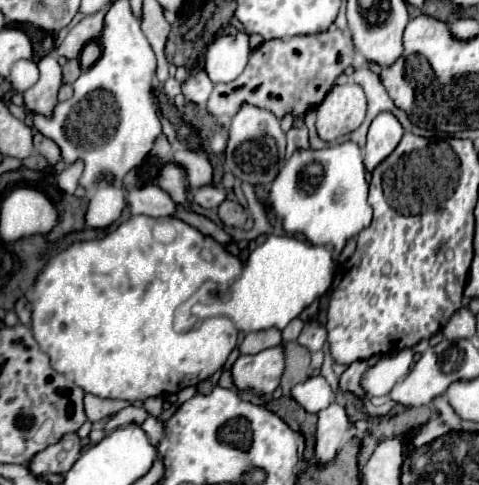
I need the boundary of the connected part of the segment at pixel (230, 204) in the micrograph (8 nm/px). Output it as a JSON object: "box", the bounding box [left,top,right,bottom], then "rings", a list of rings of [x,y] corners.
{"box":[219,201,247,227],"rings":[[[223,201],[219,205],[219,219],[227,227],[243,227],[247,221],[247,211],[241,203],[237,201]]]}

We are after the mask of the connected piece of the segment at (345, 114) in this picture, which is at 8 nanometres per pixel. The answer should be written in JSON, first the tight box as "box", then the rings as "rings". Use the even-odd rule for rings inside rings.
{"box":[317,85,365,143],"rings":[[[337,85],[329,91],[317,111],[317,133],[331,143],[341,135],[355,131],[365,119],[365,93],[359,85]]]}

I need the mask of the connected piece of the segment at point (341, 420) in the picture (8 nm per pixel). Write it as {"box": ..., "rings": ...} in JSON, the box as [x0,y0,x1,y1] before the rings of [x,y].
{"box":[315,403,350,465],"rings":[[[331,403],[327,409],[319,411],[317,421],[317,445],[315,445],[315,465],[330,463],[337,451],[350,439],[349,419],[341,405]]]}

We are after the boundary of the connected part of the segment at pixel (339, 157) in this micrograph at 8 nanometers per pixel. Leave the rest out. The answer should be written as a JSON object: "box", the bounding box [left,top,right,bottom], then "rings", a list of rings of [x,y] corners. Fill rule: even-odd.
{"box":[269,141,371,257],"rings":[[[347,141],[321,151],[297,151],[273,181],[269,199],[287,233],[303,233],[311,243],[325,243],[325,247],[333,247],[333,253],[337,257],[345,241],[349,237],[355,237],[371,223],[367,187],[369,185],[365,181],[363,153],[357,143]],[[315,163],[323,167],[323,173],[317,177],[309,177],[307,173],[307,179],[303,181],[305,167]]]}

